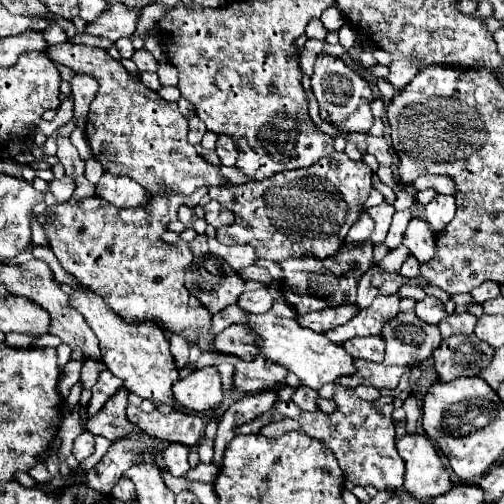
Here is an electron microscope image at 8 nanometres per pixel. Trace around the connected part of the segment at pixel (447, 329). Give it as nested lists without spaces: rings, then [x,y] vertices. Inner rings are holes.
[[[469,312],[463,314],[453,313],[451,316],[442,320],[442,324],[438,324],[442,340],[448,340],[454,334],[472,334],[477,324],[477,318]]]

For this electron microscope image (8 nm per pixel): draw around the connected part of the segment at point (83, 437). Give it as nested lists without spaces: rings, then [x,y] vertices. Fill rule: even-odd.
[[[82,432],[76,440],[74,440],[74,448],[72,448],[72,454],[78,462],[84,462],[90,454],[94,452],[94,438],[90,432]]]

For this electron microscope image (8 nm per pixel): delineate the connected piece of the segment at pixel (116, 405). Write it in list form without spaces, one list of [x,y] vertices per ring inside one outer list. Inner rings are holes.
[[[120,388],[116,396],[112,396],[106,406],[88,420],[88,430],[92,434],[102,434],[110,440],[116,440],[128,432],[134,430],[134,424],[126,422],[126,406],[128,406],[128,394],[126,388]],[[122,422],[122,426],[118,426]]]

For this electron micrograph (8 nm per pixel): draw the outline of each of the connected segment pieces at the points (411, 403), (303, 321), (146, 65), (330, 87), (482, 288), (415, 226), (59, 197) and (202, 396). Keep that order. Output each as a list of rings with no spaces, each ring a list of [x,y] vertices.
[[[414,396],[404,400],[404,412],[406,412],[406,432],[416,432],[418,428],[418,418],[420,418],[420,408],[418,408],[418,400]]]
[[[340,304],[340,306],[324,308],[324,310],[318,310],[318,312],[310,312],[306,316],[298,316],[298,324],[312,328],[314,332],[326,332],[330,328],[346,324],[358,312],[360,312],[360,308],[356,304]]]
[[[146,48],[136,50],[134,56],[132,56],[132,60],[134,60],[134,64],[138,66],[140,72],[146,72],[146,70],[148,72],[156,72],[156,68],[158,68],[158,62],[154,60],[154,56]]]
[[[320,54],[314,62],[310,82],[312,82],[312,92],[320,102],[320,116],[326,122],[334,124],[342,132],[368,132],[372,128],[374,124],[372,102],[376,100],[376,96],[370,90],[368,82],[360,78],[356,72],[352,72],[344,60],[330,54]]]
[[[486,280],[486,284],[480,284],[478,288],[472,288],[472,298],[478,304],[484,304],[490,298],[496,298],[500,294],[500,284],[490,284],[490,280]]]
[[[412,218],[408,222],[408,228],[402,236],[402,244],[420,260],[420,262],[428,262],[436,256],[434,250],[434,232],[430,228],[430,224],[422,218]]]
[[[62,178],[62,180],[52,180],[50,182],[50,192],[56,198],[58,204],[64,204],[70,200],[72,192],[74,192],[74,182],[70,182],[70,178]]]
[[[214,366],[194,370],[186,378],[180,378],[178,384],[174,384],[172,394],[180,406],[194,412],[214,410],[224,398],[220,374]]]

